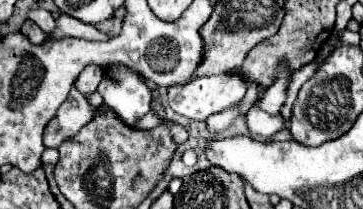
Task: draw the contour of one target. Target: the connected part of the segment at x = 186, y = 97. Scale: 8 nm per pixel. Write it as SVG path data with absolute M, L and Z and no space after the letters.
M230 74L204 76L190 84L168 88L168 104L188 120L206 120L216 112L236 106L244 98L246 86L242 78Z

